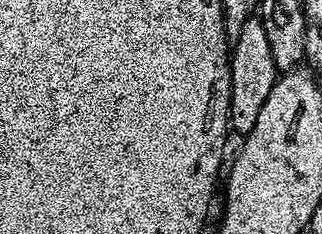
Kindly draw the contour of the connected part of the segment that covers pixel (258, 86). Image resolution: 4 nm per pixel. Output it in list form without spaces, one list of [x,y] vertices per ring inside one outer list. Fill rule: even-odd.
[[[253,17],[242,25],[242,33],[230,47],[230,109],[228,122],[231,130],[243,137],[254,129],[258,121],[258,112],[266,105],[266,97],[274,89],[278,72],[274,57],[270,54],[270,44],[266,38],[266,29],[262,29],[259,18]]]

